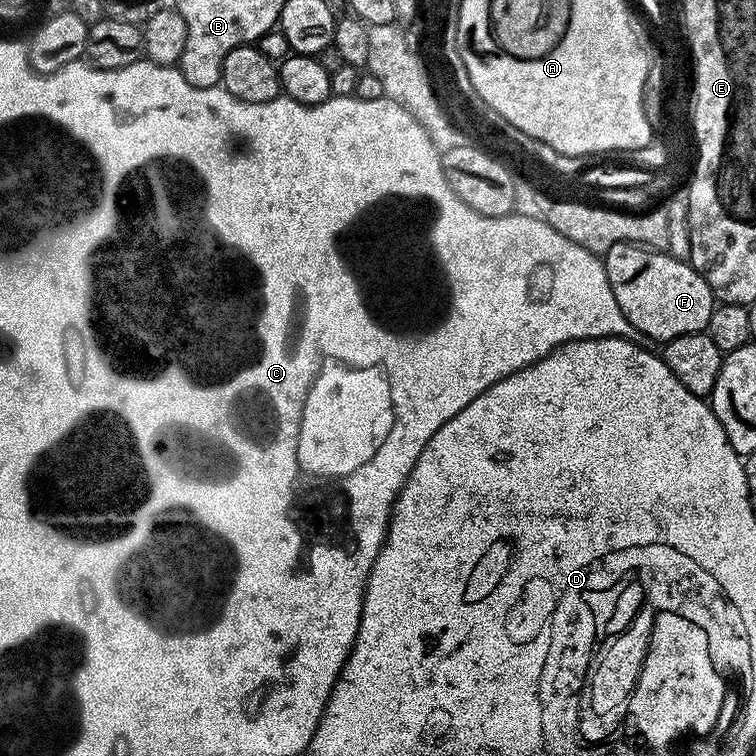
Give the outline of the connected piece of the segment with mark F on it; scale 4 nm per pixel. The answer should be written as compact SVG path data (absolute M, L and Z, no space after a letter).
M626 242L610 246L610 250L602 253L602 259L610 290L614 290L614 299L617 300L622 314L628 316L629 325L633 329L636 327L642 335L649 336L652 340L660 340L659 342L667 342L682 334L694 334L707 329L714 309L712 287L688 260L679 260L667 250L649 250L641 245Z

